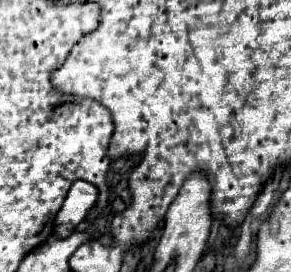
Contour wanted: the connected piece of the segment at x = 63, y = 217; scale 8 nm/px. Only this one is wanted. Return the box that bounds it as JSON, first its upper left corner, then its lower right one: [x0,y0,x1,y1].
[54,180,98,238]

